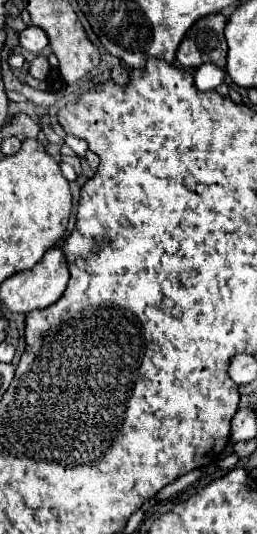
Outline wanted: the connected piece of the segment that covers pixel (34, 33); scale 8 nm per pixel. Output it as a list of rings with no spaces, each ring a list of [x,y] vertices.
[[[33,25],[25,27],[25,29],[19,33],[19,41],[21,41],[21,47],[23,47],[23,49],[27,49],[27,51],[31,51],[31,53],[35,53],[35,55],[47,51],[47,45],[49,45],[49,39],[47,39],[45,31],[39,29],[39,27],[33,27]]]

